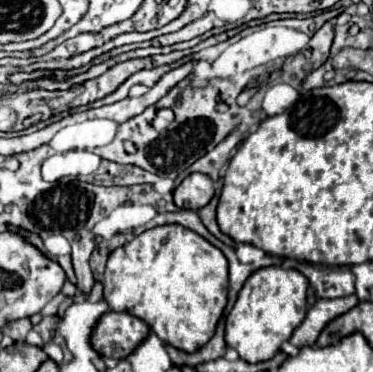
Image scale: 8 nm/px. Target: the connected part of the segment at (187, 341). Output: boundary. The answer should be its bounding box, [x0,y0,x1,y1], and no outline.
[103,224,227,352]

